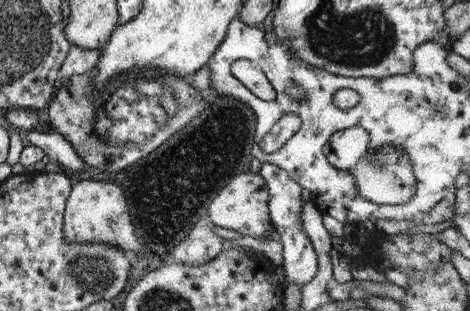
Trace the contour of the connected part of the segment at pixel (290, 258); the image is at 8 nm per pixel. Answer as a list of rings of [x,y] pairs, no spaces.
[[[270,162],[262,163],[257,174],[265,181],[269,196],[269,218],[272,220],[273,230],[279,235],[279,241],[282,244],[282,263],[280,266],[290,280],[285,284],[294,284],[300,287],[310,281],[317,272],[317,255],[301,226],[300,208],[302,208],[303,202],[300,193],[302,188],[288,177],[284,169]]]

